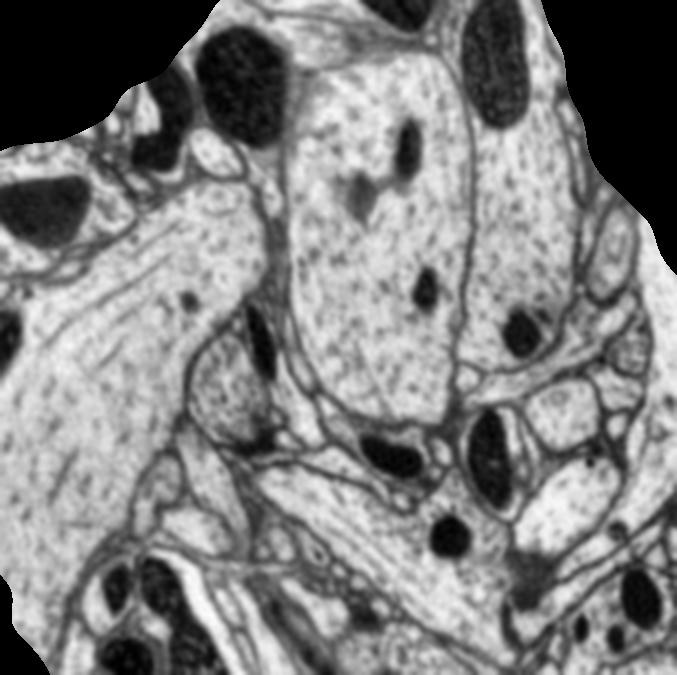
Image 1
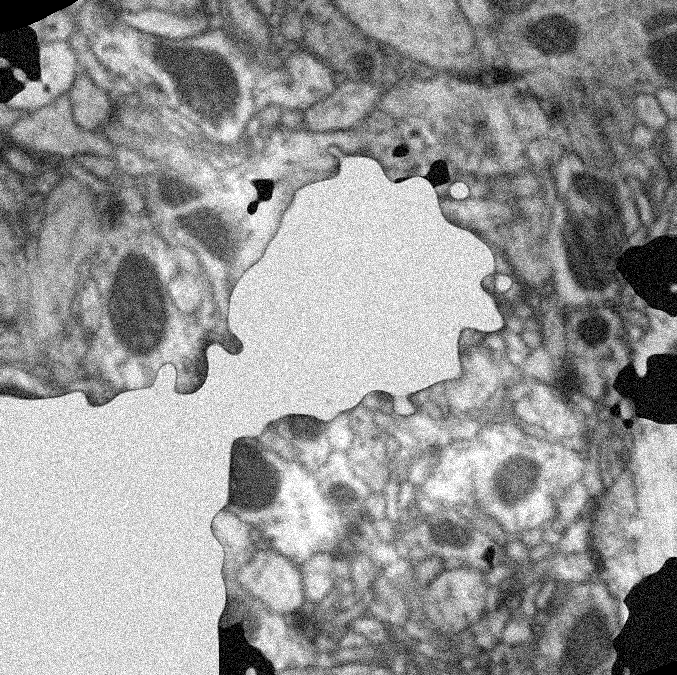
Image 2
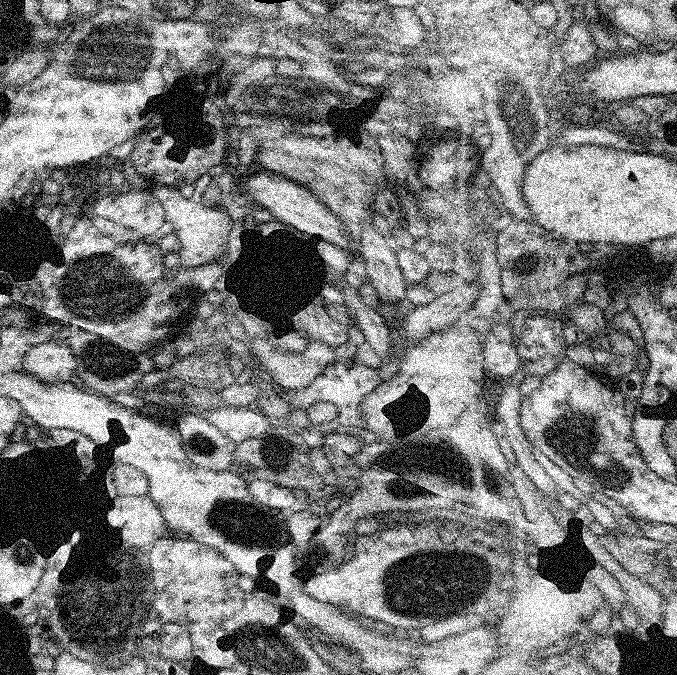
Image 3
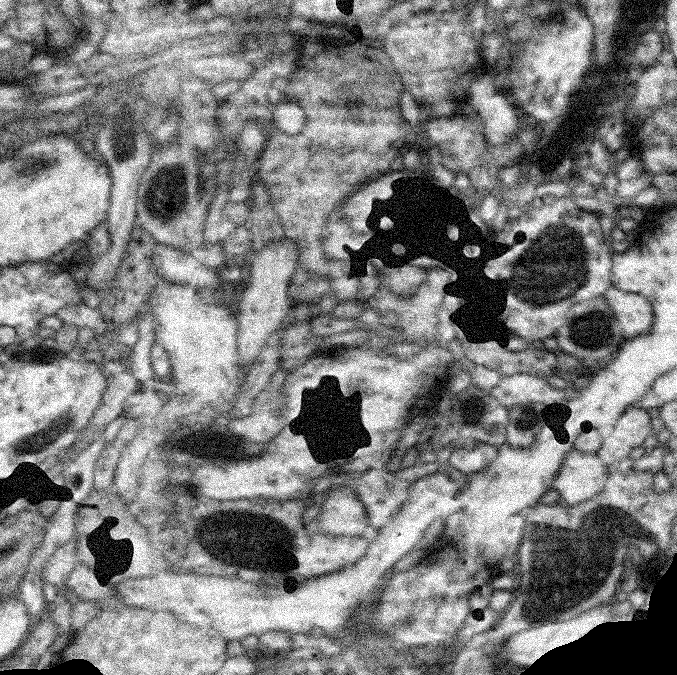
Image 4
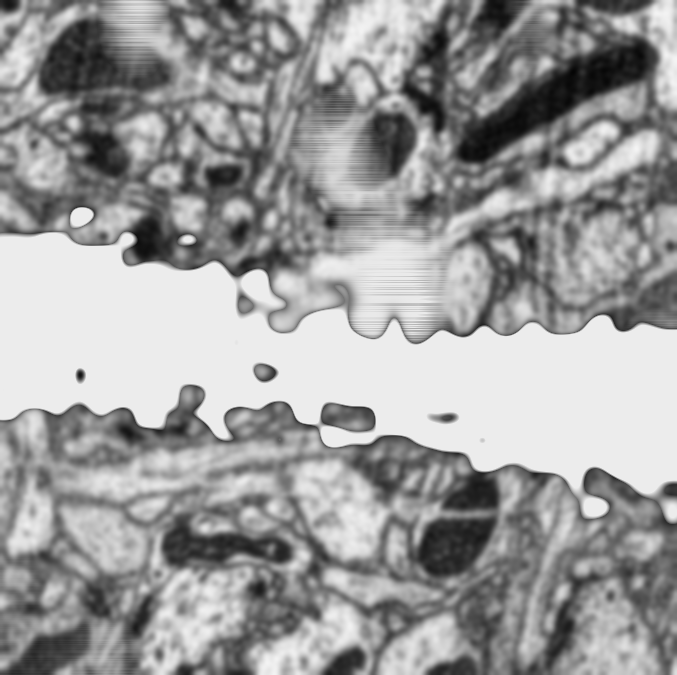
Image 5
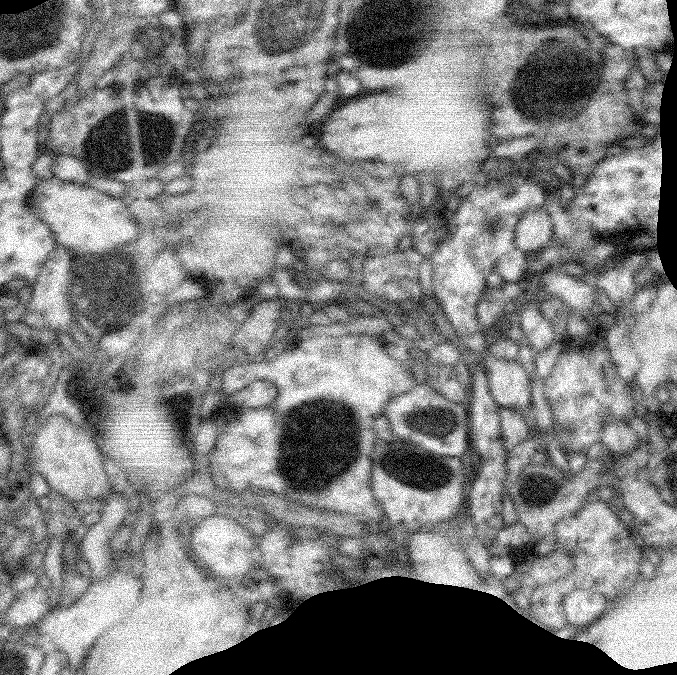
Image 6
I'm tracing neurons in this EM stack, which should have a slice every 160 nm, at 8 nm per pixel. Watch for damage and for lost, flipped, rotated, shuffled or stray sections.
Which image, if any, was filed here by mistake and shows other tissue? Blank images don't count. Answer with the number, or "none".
1

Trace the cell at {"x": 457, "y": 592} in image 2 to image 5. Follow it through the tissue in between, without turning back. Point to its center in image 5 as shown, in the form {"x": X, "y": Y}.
{"x": 360, "y": 81}

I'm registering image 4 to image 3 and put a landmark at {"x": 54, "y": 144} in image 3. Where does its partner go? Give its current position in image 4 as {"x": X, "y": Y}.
{"x": 602, "y": 98}

